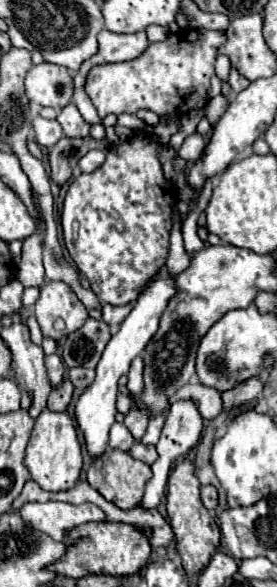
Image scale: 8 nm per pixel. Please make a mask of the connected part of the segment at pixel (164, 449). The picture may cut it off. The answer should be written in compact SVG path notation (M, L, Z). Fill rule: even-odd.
M179 400L179 402L173 402L171 404L171 410L165 418L165 424L163 424L163 430L161 430L161 438L157 442L157 454L159 458L155 460L155 464L151 466L153 470L153 478L147 482L145 486L145 496L141 500L141 506L143 508L157 508L161 498L165 496L165 484L167 484L167 478L169 478L169 468L173 464L173 460L177 456L183 456L187 454L199 440L201 436L201 430L203 430L203 418L199 414L199 410L195 408L195 404L191 400Z

